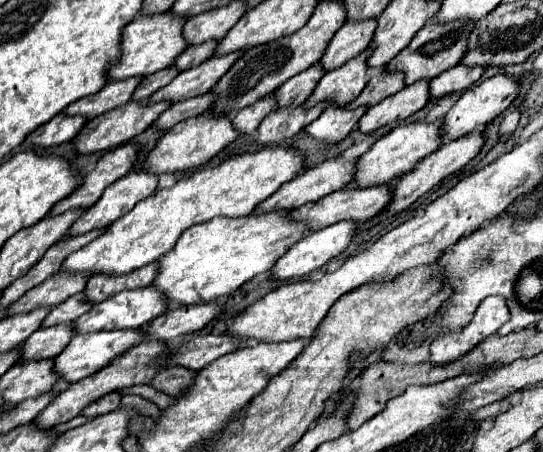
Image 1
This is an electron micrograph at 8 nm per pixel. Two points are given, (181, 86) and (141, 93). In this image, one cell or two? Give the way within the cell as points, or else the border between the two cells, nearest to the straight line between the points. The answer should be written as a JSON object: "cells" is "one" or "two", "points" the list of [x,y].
{"cells":"two","points":[[147,102],[155,92],[170,84],[182,71]]}

